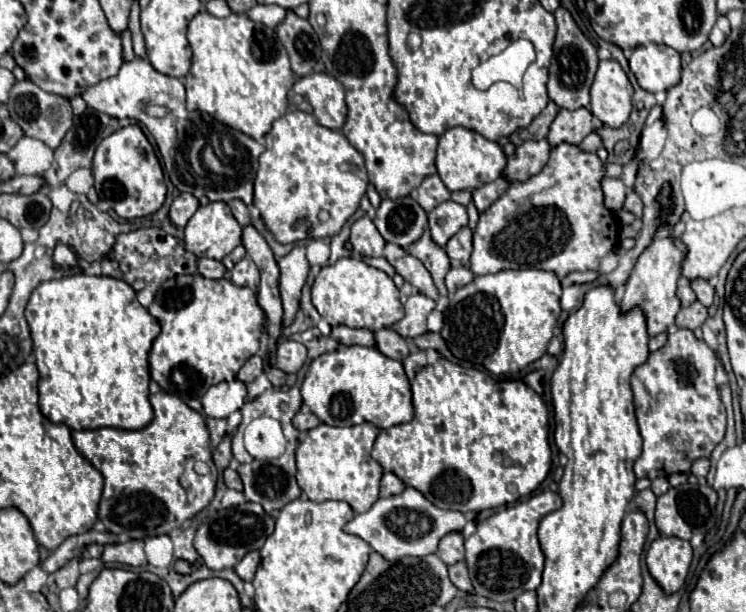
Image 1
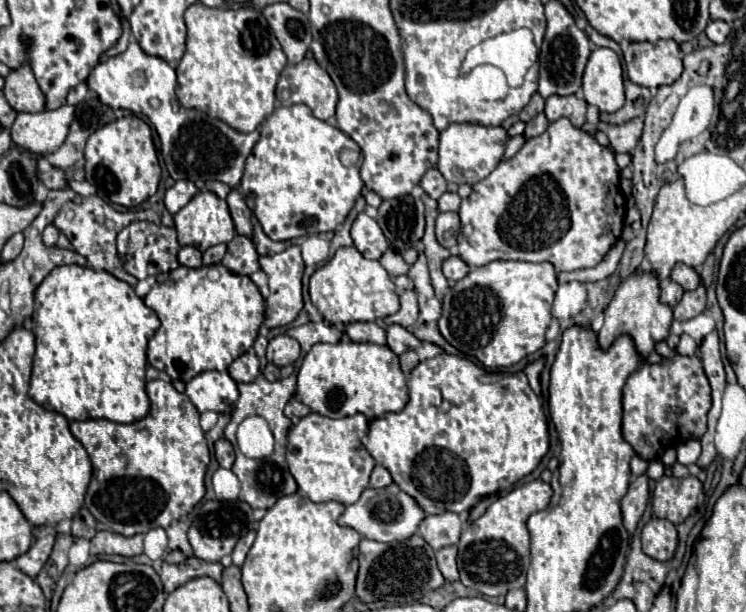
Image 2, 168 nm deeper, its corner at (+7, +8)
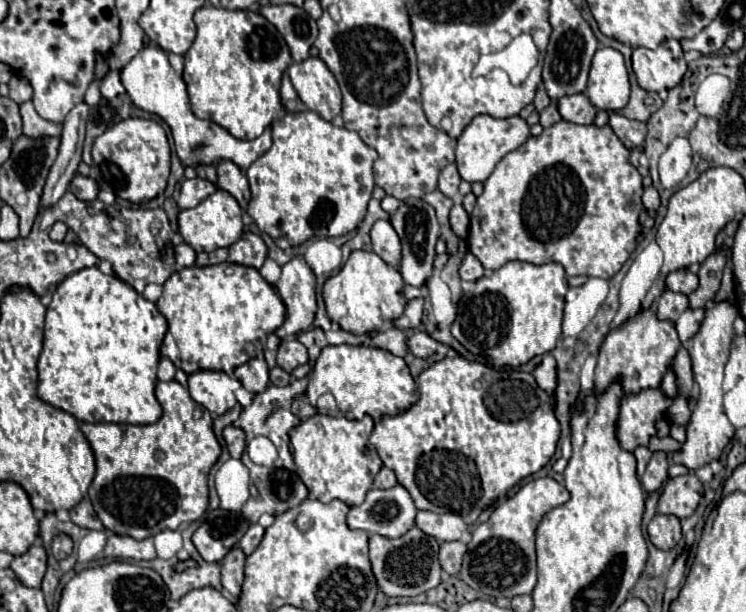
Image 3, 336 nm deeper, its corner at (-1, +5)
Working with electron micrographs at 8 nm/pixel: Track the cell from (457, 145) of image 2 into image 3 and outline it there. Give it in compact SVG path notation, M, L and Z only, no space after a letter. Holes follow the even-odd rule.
M490 115L474 117L456 143L456 167L460 177L468 183L476 183L476 181L484 183L492 175L498 161L506 153L516 151L522 143L526 143L528 137L530 137L530 129L526 121L520 117L510 117L510 119L494 119Z

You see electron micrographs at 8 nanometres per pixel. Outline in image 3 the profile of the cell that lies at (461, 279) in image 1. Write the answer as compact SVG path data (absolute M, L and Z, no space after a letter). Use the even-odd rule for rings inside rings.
M466 253L464 259L462 259L462 263L460 263L460 277L462 277L464 281L476 281L476 279L480 279L484 273L486 273L486 271L484 271L482 263L478 263L478 259L474 259L474 255Z

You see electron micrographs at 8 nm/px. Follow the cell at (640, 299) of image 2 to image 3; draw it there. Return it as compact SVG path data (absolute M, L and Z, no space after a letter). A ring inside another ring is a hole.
M642 309L634 317L626 319L620 327L612 329L600 345L594 391L602 393L616 379L616 375L622 375L622 387L626 395L638 393L648 387L660 387L660 381L668 365L672 363L678 347L680 339L674 329L674 323L658 319L652 309Z

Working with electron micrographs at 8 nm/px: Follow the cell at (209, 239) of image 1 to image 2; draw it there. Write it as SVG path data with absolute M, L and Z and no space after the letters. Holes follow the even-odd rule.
M198 192L182 210L174 214L174 228L178 232L180 246L194 246L200 252L222 242L226 244L236 236L228 204L222 198L218 198L214 192Z

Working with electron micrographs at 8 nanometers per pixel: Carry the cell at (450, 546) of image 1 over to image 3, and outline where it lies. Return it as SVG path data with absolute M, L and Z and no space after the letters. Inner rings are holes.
M418 511L416 515L416 527L420 527L426 535L438 539L438 541L458 541L462 531L468 529L464 519L456 513L430 513L430 511Z

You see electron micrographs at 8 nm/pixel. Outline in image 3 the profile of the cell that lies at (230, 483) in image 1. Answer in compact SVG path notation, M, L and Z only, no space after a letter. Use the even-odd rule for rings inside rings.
M230 425L230 427L224 429L224 441L226 441L226 447L228 447L228 451L230 451L230 457L240 459L240 457L242 457L242 451L244 451L244 447L246 447L244 431Z

